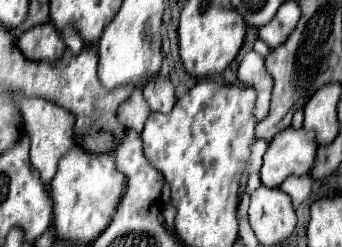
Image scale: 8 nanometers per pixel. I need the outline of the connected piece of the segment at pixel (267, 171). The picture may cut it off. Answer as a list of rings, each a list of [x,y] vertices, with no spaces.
[[[287,128],[279,132],[263,158],[261,182],[267,188],[277,188],[287,176],[309,174],[317,154],[315,140],[301,128]]]

